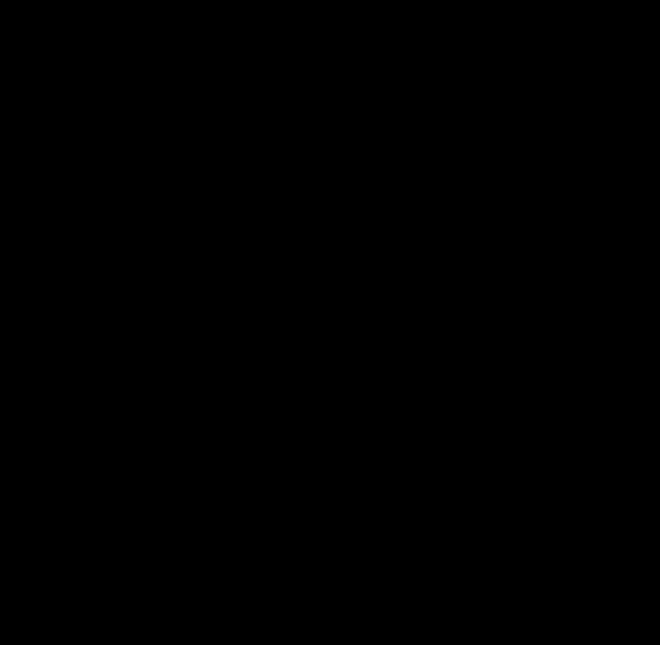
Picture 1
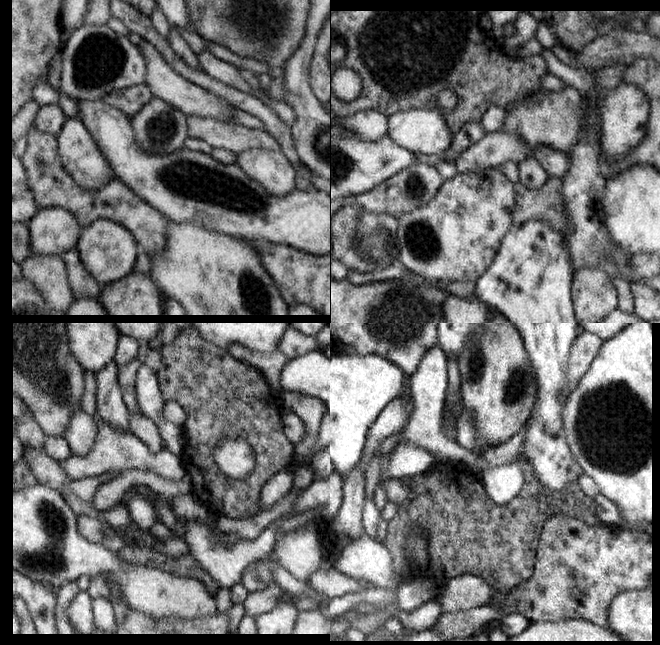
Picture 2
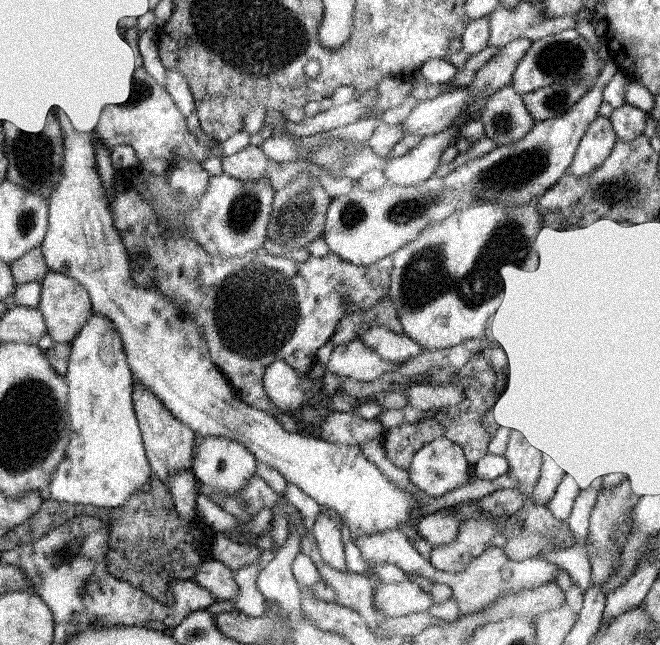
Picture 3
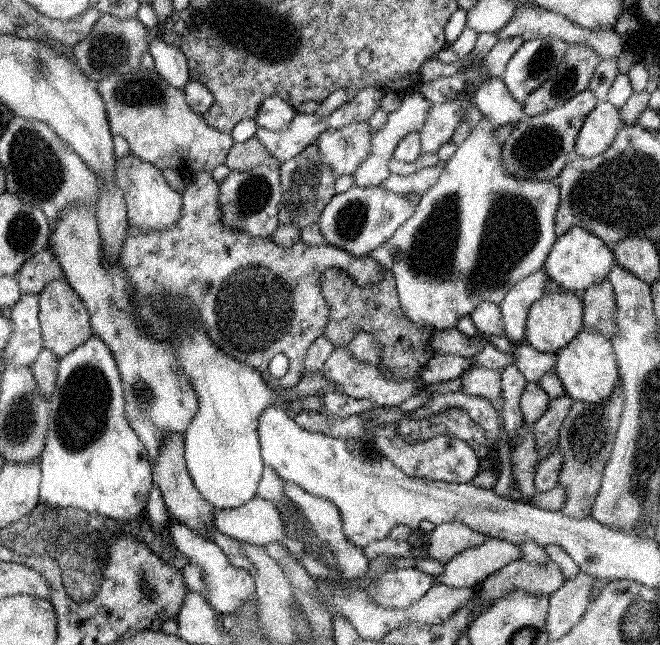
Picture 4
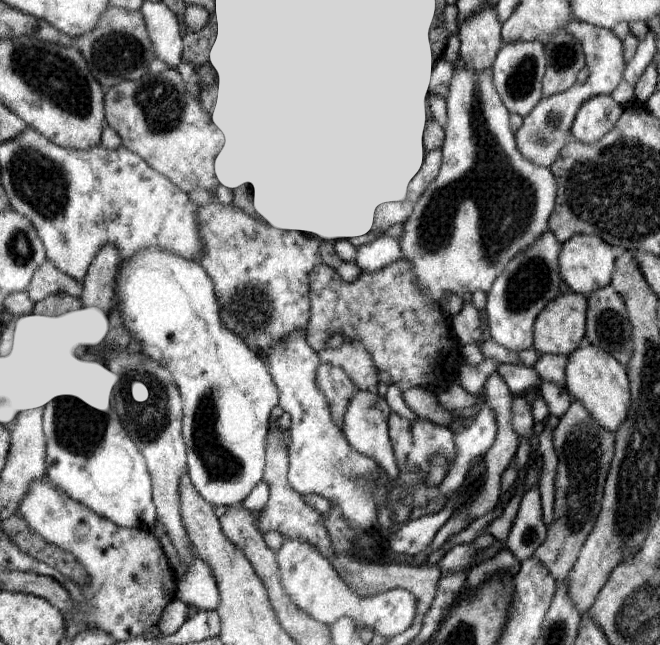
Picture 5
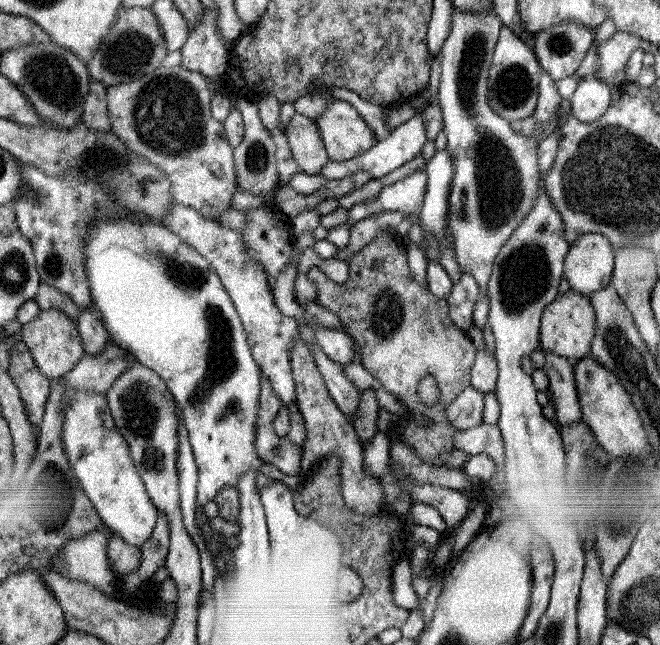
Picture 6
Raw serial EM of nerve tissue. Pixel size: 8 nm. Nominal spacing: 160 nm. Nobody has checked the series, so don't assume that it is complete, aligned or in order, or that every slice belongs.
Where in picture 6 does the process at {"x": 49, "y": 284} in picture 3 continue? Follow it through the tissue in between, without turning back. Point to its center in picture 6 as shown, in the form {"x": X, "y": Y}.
{"x": 55, "y": 340}

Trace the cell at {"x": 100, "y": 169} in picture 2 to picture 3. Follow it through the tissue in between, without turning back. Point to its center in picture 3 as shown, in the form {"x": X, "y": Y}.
{"x": 600, "y": 141}

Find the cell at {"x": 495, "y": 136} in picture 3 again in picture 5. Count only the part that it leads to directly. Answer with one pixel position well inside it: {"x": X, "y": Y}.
{"x": 481, "y": 39}

